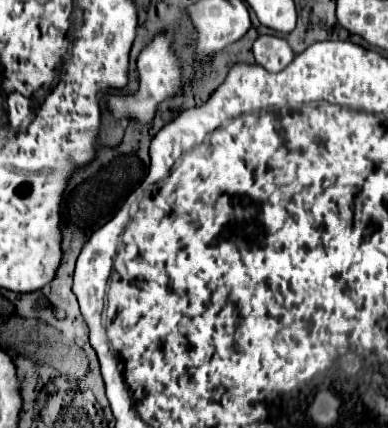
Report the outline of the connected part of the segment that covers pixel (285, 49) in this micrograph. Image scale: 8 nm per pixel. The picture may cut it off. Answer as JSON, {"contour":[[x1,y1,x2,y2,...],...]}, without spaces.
{"contour":[[259,35,259,39,253,43,253,55,255,61,269,73,283,71,295,59,289,43,275,35]]}

